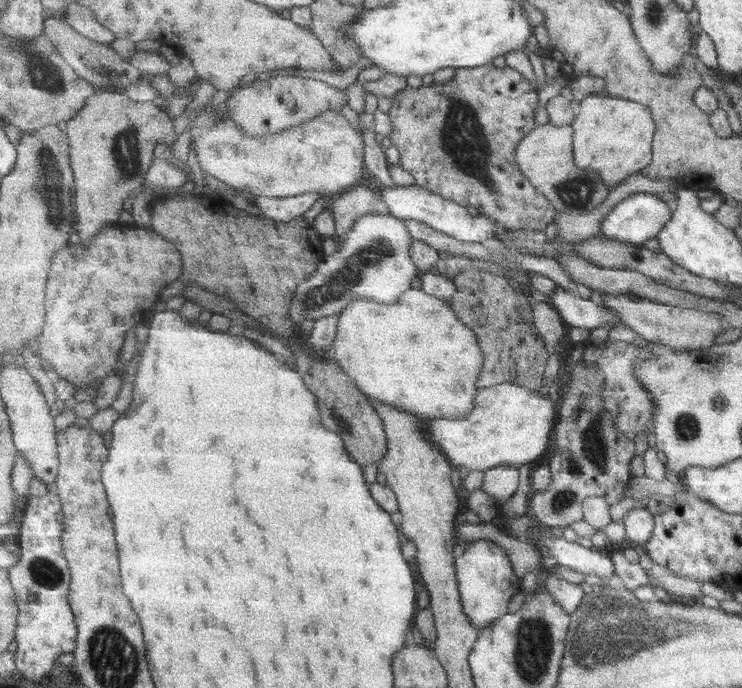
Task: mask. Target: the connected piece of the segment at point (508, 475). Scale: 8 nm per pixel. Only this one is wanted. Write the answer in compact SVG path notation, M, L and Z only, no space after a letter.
M501 465L484 472L482 490L496 499L499 513L505 502L517 492L517 488L521 485L517 469L517 466Z

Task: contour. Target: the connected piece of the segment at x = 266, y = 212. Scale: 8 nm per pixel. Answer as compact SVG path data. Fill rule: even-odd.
M319 192L289 198L256 196L255 207L261 210L264 217L286 223L301 217L301 214L305 214L307 210L311 210L321 196L322 193Z

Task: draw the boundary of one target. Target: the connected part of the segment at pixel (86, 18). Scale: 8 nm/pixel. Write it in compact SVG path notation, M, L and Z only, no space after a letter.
M79 3L68 6L63 20L82 36L99 43L110 45L118 38L109 28L96 20L93 11Z

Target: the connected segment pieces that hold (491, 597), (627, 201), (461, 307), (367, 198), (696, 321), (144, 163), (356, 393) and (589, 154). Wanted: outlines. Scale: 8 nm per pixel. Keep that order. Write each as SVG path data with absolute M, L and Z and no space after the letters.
M477 540L465 547L462 555L456 558L457 580L459 580L461 590L461 605L464 612L472 624L477 629L487 628L493 621L500 619L509 612L509 602L515 594L521 591L520 577L516 574L507 549L501 548L497 543L491 540Z
M638 192L633 193L615 204L614 209L605 216L600 227L600 237L617 241L641 245L645 240L655 238L657 232L669 222L672 211L665 205L664 201L657 198L656 194Z
M478 268L462 272L453 282L457 285L457 294L452 296L451 307L453 307L459 319L477 333L481 349L485 353L485 364L483 370L481 370L480 379L477 380L477 386L485 388L511 382L533 391L541 388L550 352L545 337L536 327L532 302L529 301L523 288L516 285L511 279L495 276L490 271Z
M363 184L354 185L343 194L336 196L329 209L335 216L336 234L341 236L348 236L349 231L355 226L356 219L366 214L390 214L381 193Z
M602 294L602 298L617 315L617 322L624 324L646 341L665 345L675 351L705 352L710 346L714 346L716 336L724 332L721 320L709 312L657 304L645 299L635 301L625 294Z
M101 88L66 126L76 180L76 232L81 234L83 242L89 242L101 234L103 227L120 221L125 199L133 198L145 183L155 146L173 146L178 135L174 132L174 120L153 101L137 102L125 91Z
M305 351L299 352L292 363L304 377L309 389L319 400L321 420L325 427L344 437L345 447L353 459L362 466L379 466L387 453L389 438L385 434L385 424L369 397L361 391L356 382L335 362L314 358Z
M606 93L592 94L579 102L574 129L574 156L576 165L597 171L609 190L625 182L629 175L644 170L651 156L655 121L645 105L612 97Z

